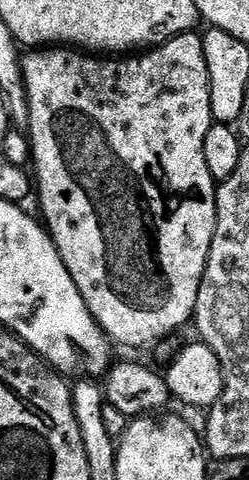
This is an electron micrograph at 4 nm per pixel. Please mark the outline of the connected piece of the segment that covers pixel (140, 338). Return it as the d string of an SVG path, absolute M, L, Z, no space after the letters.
M195 31L183 32L173 40L167 40L151 50L144 50L127 58L101 58L96 54L85 54L64 46L48 46L43 50L29 51L23 61L24 85L30 106L26 132L32 146L34 180L38 185L38 196L40 192L46 231L56 244L58 254L70 278L74 278L74 286L78 286L90 314L98 322L100 329L108 335L109 341L116 346L125 344L128 348L144 348L147 344L155 346L176 334L172 332L178 331L187 320L189 323L193 319L198 290L208 265L210 246L214 242L218 181L210 174L204 153L206 134L210 134L214 121L210 110L210 74L203 35Z

